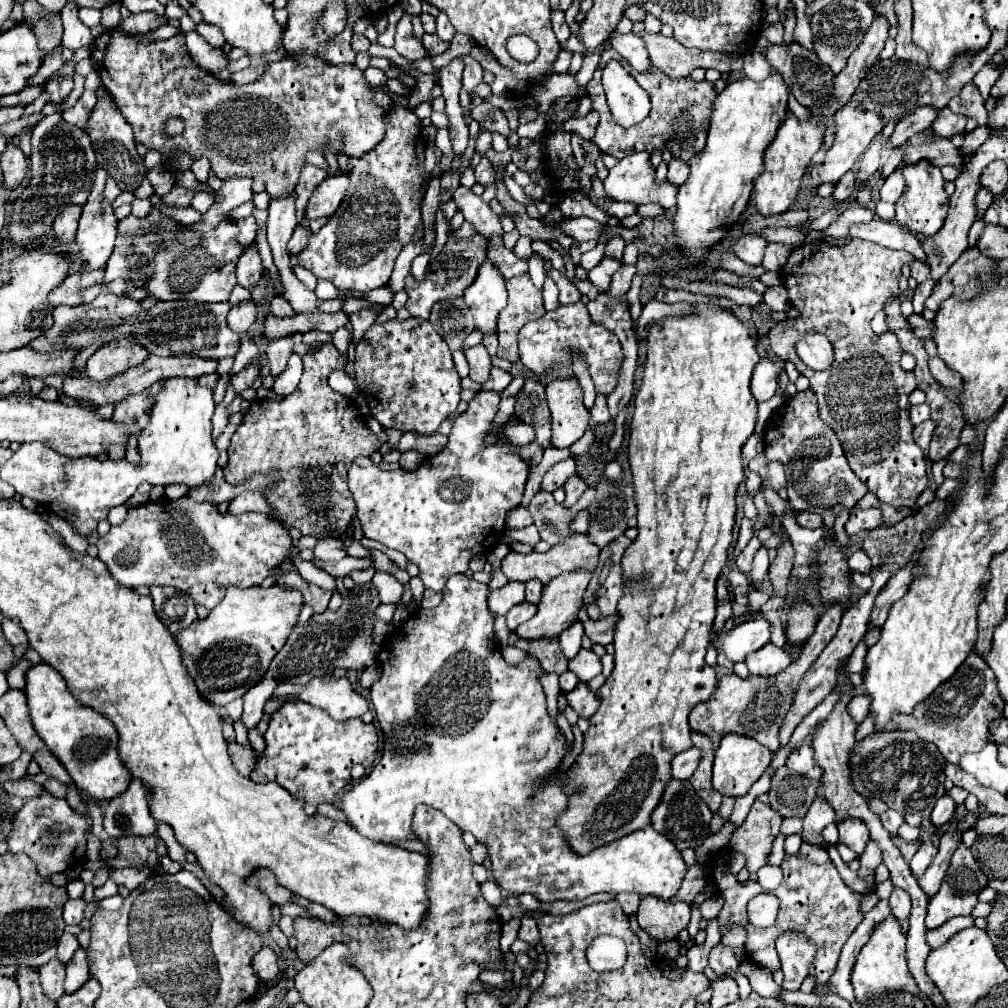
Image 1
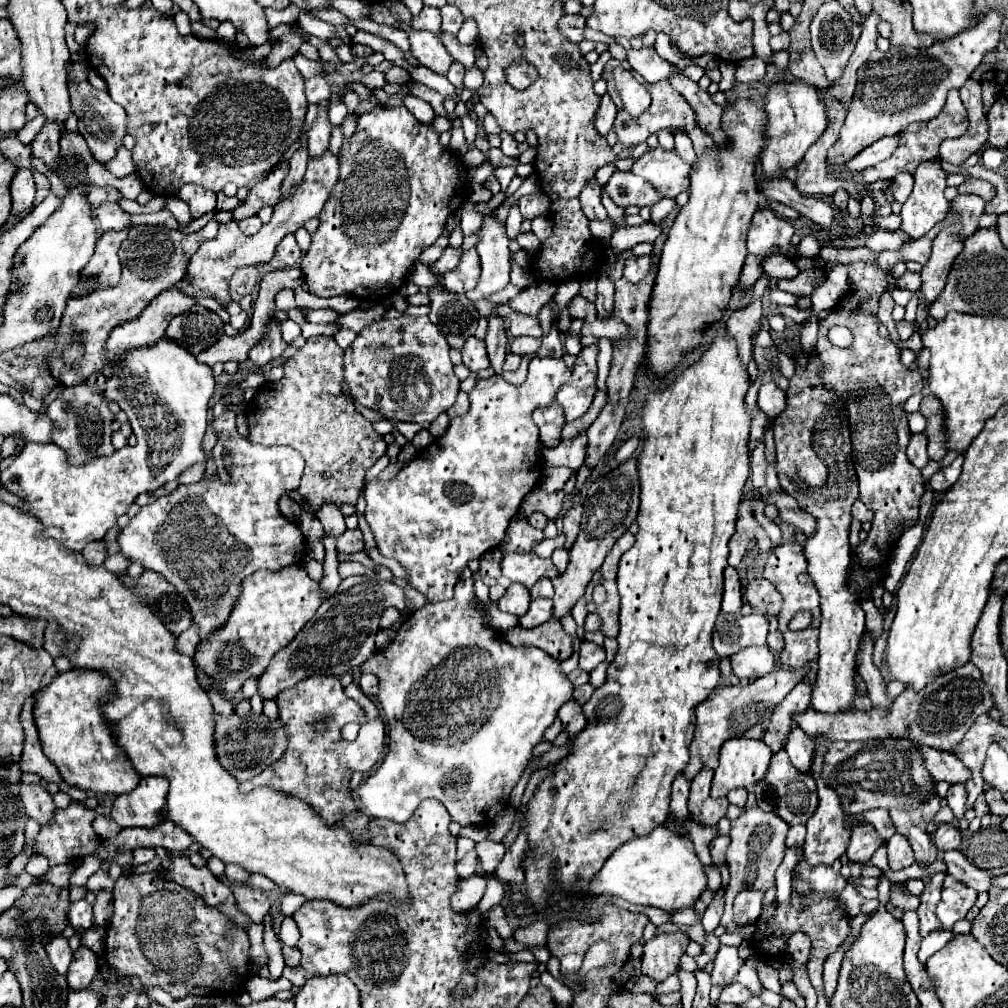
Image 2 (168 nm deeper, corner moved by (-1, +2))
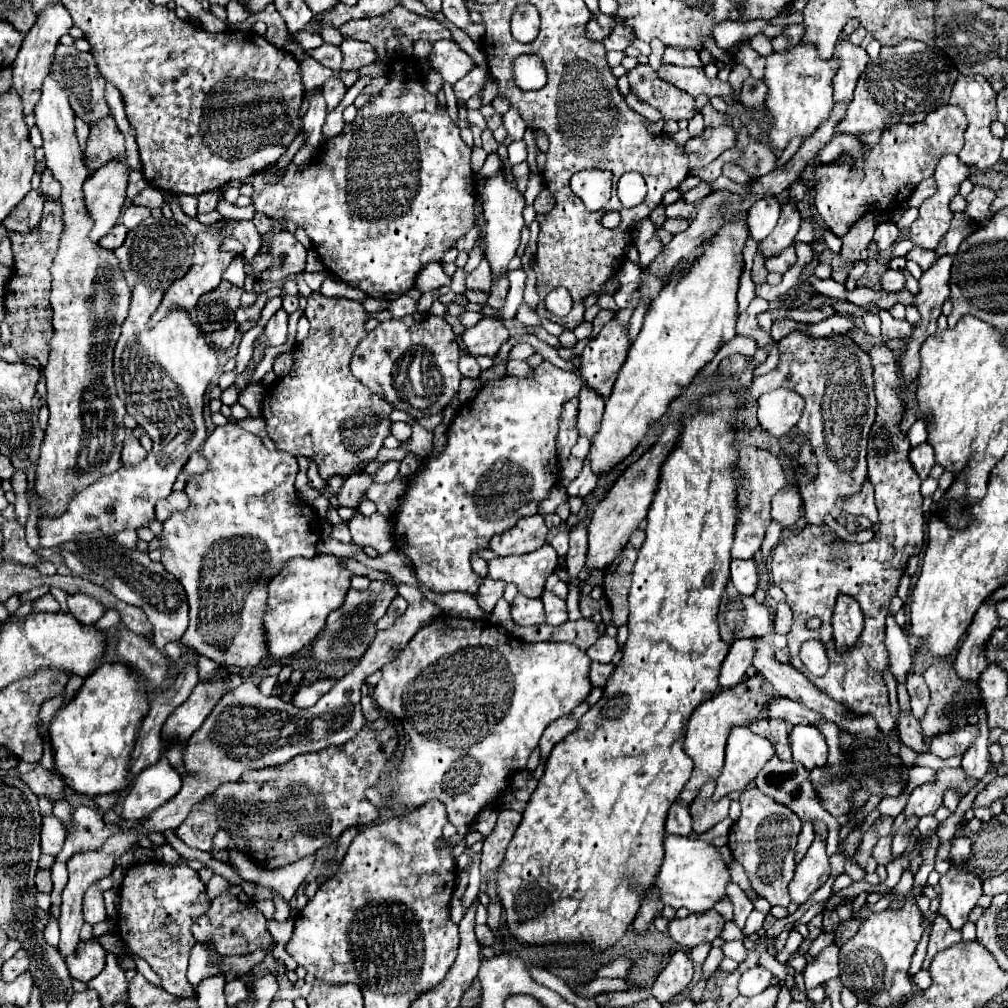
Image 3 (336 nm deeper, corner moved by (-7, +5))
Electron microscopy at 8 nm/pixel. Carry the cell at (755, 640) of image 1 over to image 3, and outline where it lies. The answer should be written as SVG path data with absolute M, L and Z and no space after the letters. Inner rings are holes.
M728 584L722 602L720 602L720 612L718 612L718 624L720 624L720 638L728 644L740 640L740 638L766 638L774 626L772 626L772 618L766 610L764 604L758 604L754 600L754 596L738 596L736 588L732 584Z

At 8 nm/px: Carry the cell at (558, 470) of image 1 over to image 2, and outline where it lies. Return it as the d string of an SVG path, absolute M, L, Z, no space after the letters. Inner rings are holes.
M580 433L574 439L564 439L556 449L542 449L544 465L546 467L564 465L578 471L586 457L586 445L588 445L588 437L586 433Z

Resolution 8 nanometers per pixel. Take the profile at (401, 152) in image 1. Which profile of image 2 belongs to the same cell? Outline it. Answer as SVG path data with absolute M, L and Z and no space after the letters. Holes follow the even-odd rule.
M404 105L374 107L362 113L354 135L342 143L338 161L340 179L318 215L320 225L312 233L310 249L302 259L302 273L314 295L348 293L378 303L386 293L388 297L398 293L412 263L444 233L446 219L462 207L470 189L468 171L460 157L440 145L440 133L434 125L420 123Z

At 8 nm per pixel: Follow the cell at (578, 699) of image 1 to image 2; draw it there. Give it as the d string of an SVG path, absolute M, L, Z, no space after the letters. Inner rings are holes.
M570 699L560 707L558 719L562 721L562 731L566 731L568 735L578 735L586 727L586 717L582 715L582 707L574 699Z

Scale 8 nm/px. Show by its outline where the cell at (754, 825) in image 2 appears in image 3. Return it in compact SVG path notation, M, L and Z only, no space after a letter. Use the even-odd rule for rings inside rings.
M746 788L740 796L742 816L732 824L728 836L728 848L738 864L744 866L744 872L754 888L754 892L766 898L770 904L788 906L790 894L788 884L794 876L794 848L796 836L802 828L802 822L790 808L782 808L782 804L774 804L768 796L758 792L758 788Z

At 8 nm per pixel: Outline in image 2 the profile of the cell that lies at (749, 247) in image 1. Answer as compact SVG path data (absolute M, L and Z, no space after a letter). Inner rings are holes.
M758 209L752 217L750 233L748 233L748 251L754 255L768 255L772 247L780 247L786 251L796 251L796 247L790 245L790 237L794 235L792 229L784 229L784 221L776 217L770 209Z

